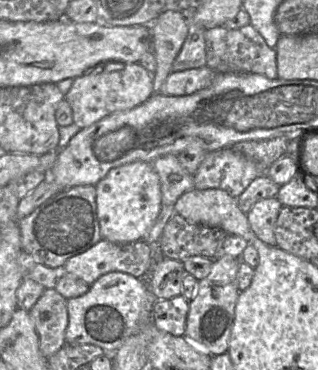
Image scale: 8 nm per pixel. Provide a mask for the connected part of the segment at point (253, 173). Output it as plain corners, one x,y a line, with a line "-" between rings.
225,147
206,153
194,176
194,189
222,189
234,198
258,176
260,169
243,154

